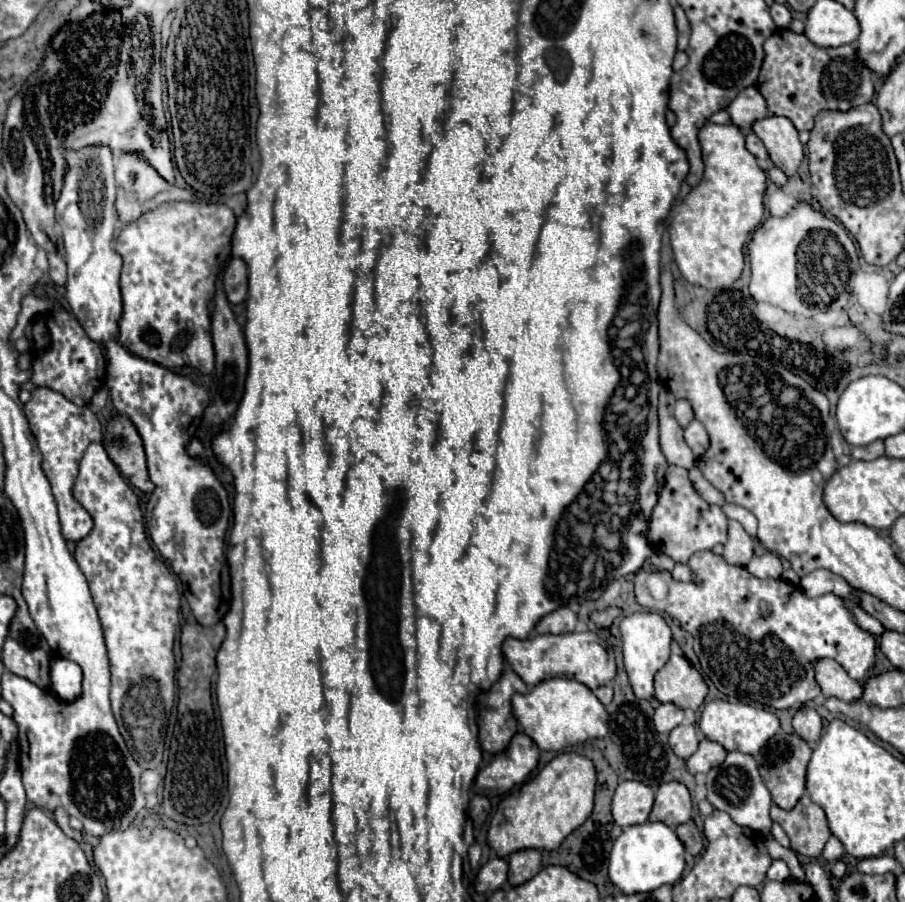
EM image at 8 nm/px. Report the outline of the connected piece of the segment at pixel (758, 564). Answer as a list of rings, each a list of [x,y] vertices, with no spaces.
[[[769,551],[757,553],[751,557],[747,571],[759,579],[769,579],[769,577],[779,577],[781,575],[781,559]]]

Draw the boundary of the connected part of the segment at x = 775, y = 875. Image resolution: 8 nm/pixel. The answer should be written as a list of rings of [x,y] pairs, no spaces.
[[[775,859],[767,871],[767,879],[773,879],[773,881],[785,881],[789,879],[789,867],[785,861],[779,861]]]

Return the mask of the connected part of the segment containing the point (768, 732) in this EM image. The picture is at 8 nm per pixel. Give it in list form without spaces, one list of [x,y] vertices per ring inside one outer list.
[[[709,701],[699,719],[701,731],[711,739],[723,745],[727,751],[741,751],[755,755],[779,729],[779,719],[775,713],[765,709],[755,709],[745,703],[729,703],[729,701]]]

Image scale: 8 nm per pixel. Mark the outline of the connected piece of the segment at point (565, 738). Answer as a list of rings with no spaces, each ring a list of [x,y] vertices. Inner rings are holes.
[[[557,677],[541,681],[529,693],[515,693],[511,707],[519,727],[543,751],[561,751],[567,745],[607,735],[607,711],[603,703],[591,693],[589,687],[573,679]]]

